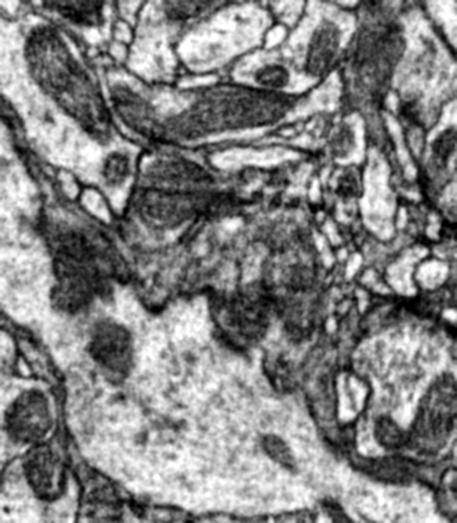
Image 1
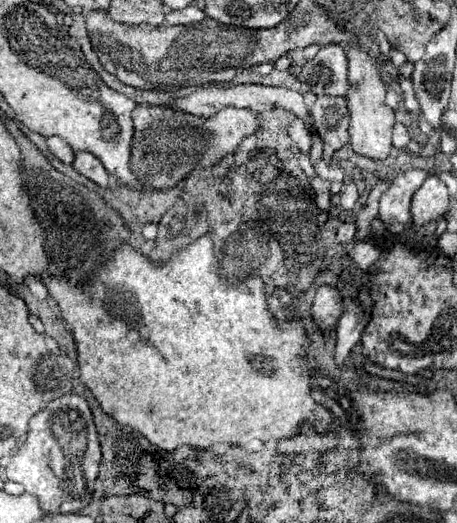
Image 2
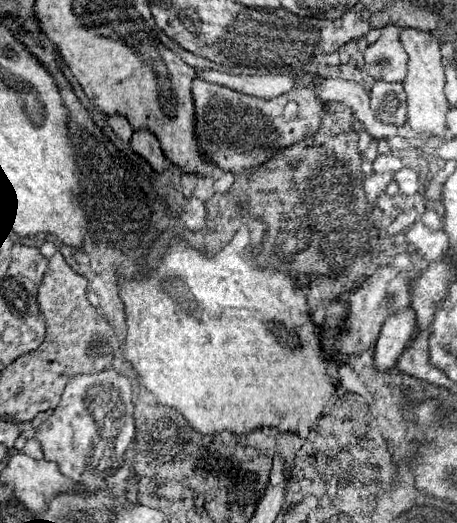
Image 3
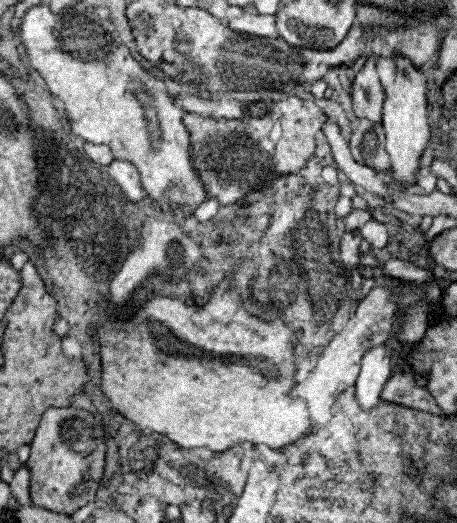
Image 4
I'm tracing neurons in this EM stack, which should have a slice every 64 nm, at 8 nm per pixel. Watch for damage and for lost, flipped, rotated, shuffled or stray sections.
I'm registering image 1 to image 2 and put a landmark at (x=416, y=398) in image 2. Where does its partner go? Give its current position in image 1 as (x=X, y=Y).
(x=395, y=495)

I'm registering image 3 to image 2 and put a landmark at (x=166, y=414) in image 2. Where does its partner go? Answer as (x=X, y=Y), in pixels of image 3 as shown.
(x=205, y=391)

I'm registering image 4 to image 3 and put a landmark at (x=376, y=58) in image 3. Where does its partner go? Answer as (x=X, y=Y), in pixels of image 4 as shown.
(x=358, y=95)

